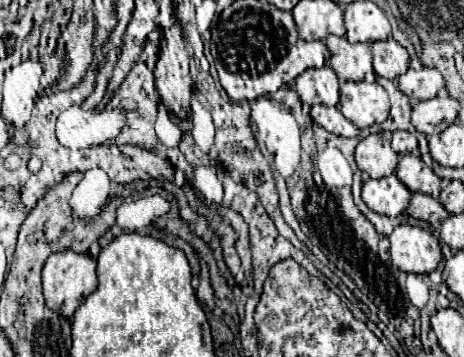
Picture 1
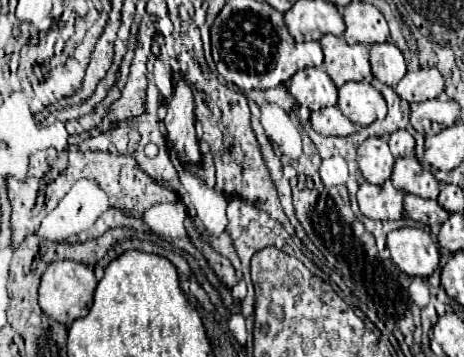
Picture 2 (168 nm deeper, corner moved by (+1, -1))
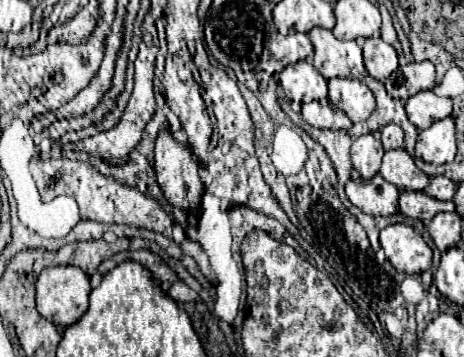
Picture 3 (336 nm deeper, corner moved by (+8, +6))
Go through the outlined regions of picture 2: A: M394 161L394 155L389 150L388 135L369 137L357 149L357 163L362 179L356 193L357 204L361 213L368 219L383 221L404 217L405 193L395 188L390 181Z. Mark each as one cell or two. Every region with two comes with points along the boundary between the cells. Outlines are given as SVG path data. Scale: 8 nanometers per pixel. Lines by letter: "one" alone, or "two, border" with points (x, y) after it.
A: two, border (389, 179), (387, 178), (379, 184), (362, 181)

